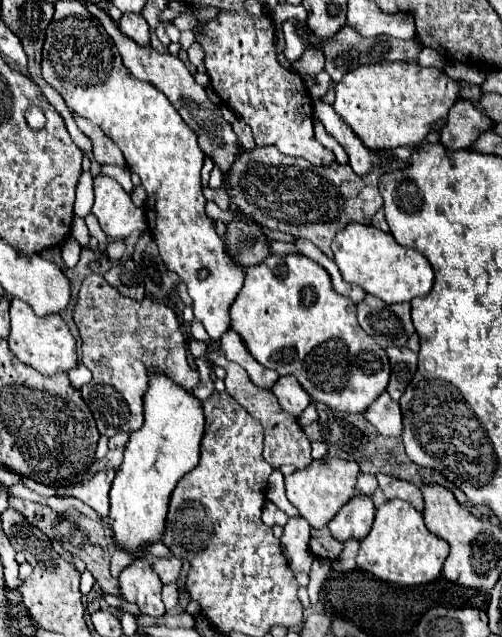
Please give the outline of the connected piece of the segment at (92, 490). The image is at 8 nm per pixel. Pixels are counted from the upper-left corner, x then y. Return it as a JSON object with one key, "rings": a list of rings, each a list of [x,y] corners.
{"rings":[[[107,468],[97,472],[89,482],[77,484],[77,486],[67,486],[67,488],[47,488],[41,486],[41,483],[35,482],[31,478],[22,479],[21,484],[30,490],[35,490],[37,494],[43,497],[51,496],[73,496],[97,510],[101,518],[109,516],[109,490],[115,478],[115,470]]]}

